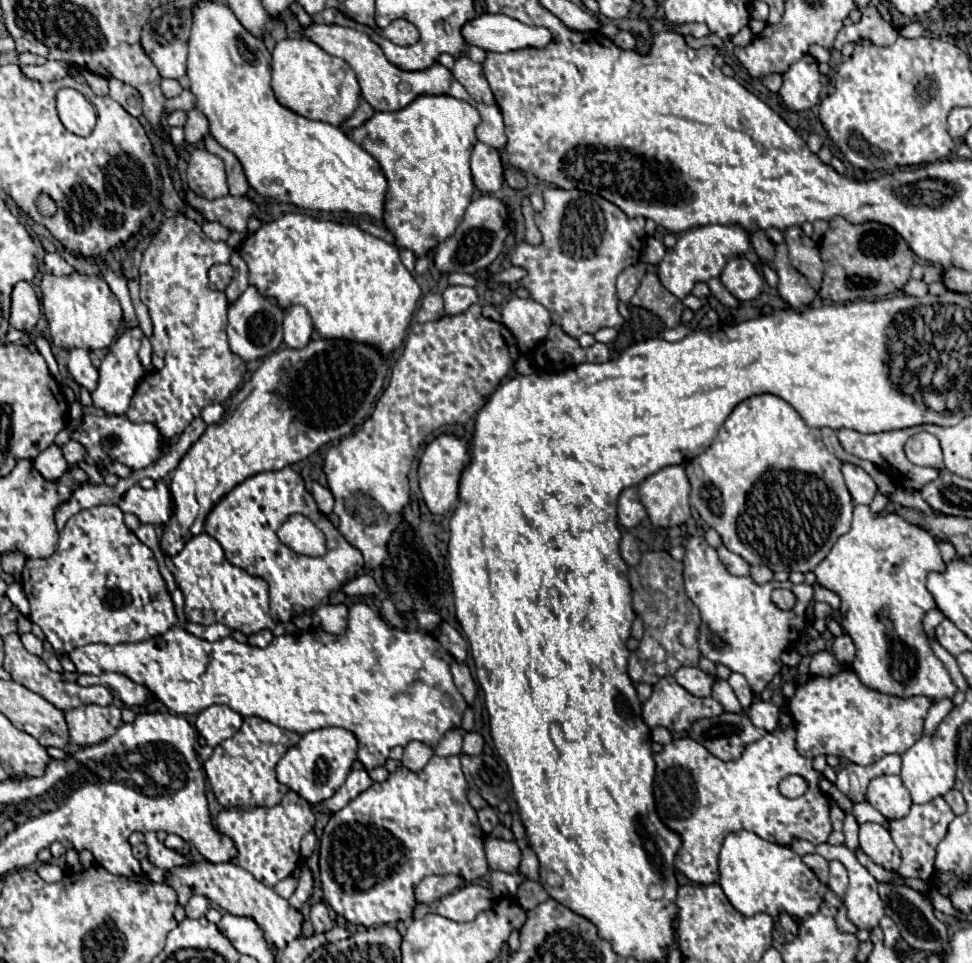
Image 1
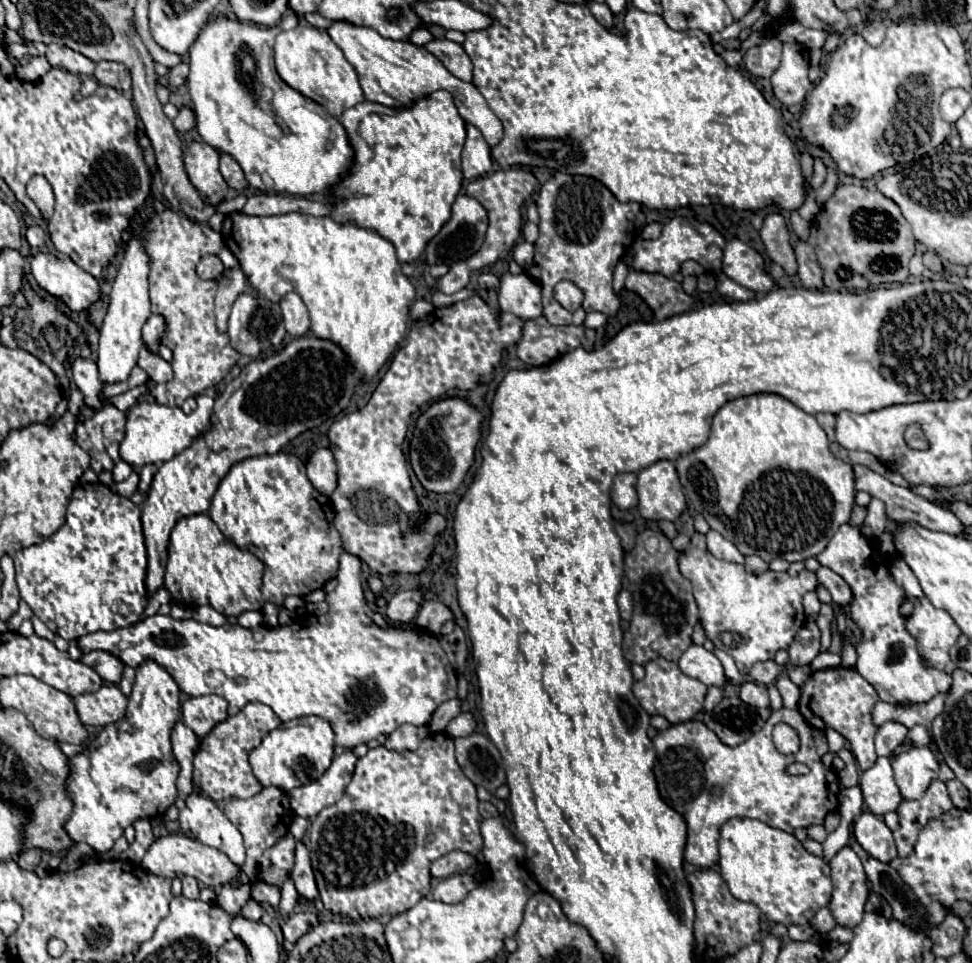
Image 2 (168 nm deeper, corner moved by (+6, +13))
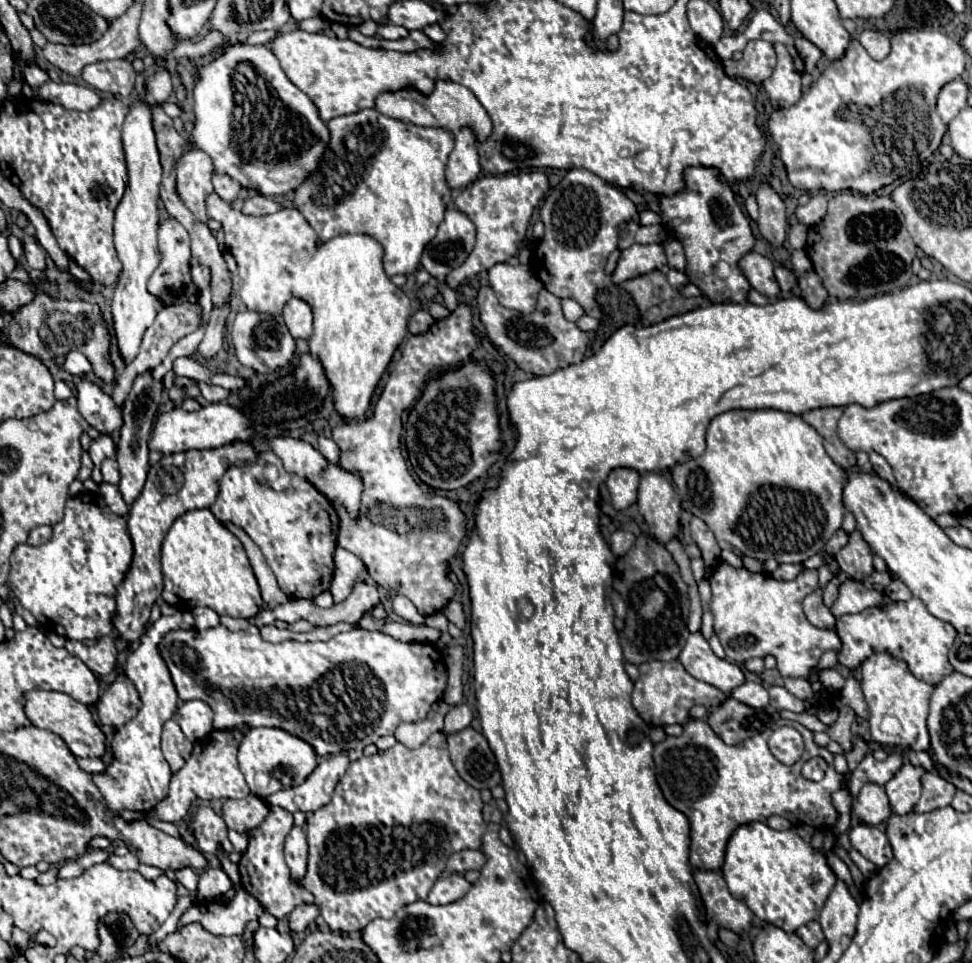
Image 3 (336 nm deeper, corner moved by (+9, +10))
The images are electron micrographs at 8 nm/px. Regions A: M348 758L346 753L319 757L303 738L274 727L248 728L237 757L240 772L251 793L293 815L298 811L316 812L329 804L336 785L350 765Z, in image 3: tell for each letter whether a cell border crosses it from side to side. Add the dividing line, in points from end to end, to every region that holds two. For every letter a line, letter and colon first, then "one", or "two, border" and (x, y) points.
A: two, border (319, 757), (315, 768), (303, 782), (275, 791), (265, 799)

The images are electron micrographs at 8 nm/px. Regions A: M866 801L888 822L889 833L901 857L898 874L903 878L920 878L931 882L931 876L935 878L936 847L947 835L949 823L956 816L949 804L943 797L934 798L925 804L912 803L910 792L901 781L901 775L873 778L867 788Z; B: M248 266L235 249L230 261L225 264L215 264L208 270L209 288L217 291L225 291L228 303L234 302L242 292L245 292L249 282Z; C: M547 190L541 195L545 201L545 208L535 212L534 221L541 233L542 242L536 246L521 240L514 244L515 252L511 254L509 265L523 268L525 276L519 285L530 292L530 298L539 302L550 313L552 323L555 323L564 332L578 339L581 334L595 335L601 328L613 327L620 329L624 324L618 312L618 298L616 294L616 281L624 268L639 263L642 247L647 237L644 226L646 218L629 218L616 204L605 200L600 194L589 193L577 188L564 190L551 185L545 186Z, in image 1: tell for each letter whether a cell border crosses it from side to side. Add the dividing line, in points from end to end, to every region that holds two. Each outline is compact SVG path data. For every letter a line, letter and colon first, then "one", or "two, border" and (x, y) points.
A: two, border (912, 803), (908, 812), (902, 817), (886, 819)
B: two, border (227, 263), (231, 266), (233, 272), (225, 290)
C: one

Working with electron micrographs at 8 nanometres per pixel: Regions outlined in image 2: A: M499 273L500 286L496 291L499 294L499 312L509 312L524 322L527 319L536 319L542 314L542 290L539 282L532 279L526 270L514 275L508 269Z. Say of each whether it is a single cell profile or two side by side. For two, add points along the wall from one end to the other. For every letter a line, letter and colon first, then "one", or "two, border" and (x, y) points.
A: one

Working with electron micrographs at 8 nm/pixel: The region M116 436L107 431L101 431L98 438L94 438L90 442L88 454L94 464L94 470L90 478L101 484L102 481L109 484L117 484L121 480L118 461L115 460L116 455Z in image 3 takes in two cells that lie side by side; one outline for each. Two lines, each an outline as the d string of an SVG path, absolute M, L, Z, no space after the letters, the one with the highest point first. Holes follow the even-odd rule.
M101 431L98 438L94 438L94 440L90 442L88 454L94 464L94 470L92 470L90 478L92 478L96 484L100 485L102 483L103 476L101 472L101 465L103 465L104 460L115 457L116 446L116 436L107 431Z
M115 458L104 460L103 465L101 465L101 472L104 482L118 485L121 480L118 461L116 461Z

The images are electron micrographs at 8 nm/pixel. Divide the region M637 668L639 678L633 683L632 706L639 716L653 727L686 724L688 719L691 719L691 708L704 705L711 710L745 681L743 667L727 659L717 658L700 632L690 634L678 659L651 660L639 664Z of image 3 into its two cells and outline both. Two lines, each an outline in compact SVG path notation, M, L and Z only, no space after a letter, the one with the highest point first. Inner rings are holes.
M700 632L690 634L677 660L696 680L711 684L727 696L745 681L743 667L717 658Z
M677 659L671 661L651 660L639 664L637 668L639 668L639 678L636 683L633 683L632 706L639 716L653 727L684 725L688 719L691 719L689 712L694 706L704 705L711 710L728 697L711 684L696 680L694 676L686 672L684 666Z

